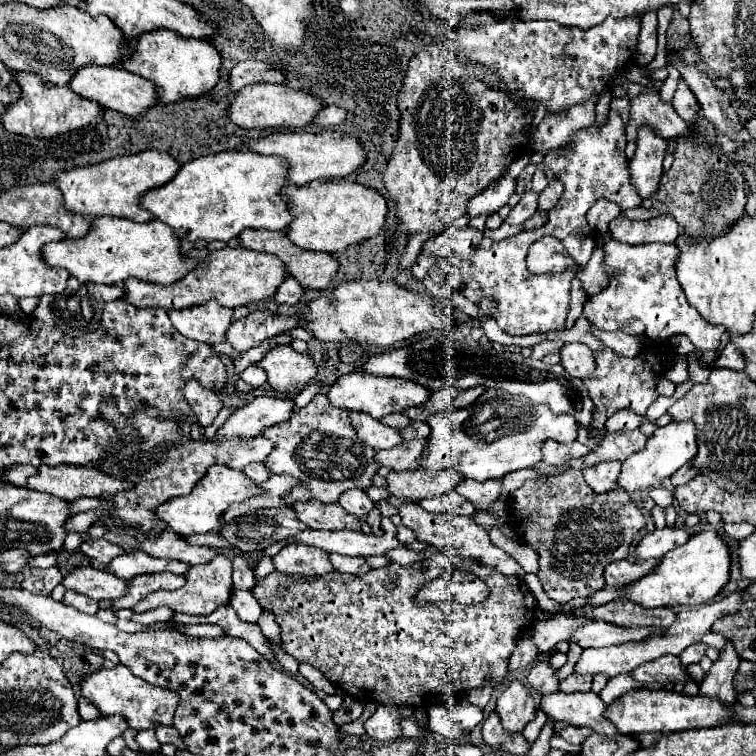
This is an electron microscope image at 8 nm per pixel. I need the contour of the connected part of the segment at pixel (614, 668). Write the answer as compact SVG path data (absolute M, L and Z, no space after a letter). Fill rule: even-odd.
M743 591L733 593L729 597L723 597L721 601L705 603L699 607L685 607L679 611L677 623L673 623L671 627L659 629L657 633L653 633L653 637L647 637L645 641L631 641L631 643L613 645L613 647L601 647L601 649L583 649L575 671L577 673L591 673L591 675L605 673L607 677L615 677L619 673L631 673L633 669L637 669L637 665L655 661L661 655L681 655L681 651L687 649L691 643L697 643L697 641L701 641L701 637L705 633L711 633L711 627L717 619L739 613L741 607L743 607Z

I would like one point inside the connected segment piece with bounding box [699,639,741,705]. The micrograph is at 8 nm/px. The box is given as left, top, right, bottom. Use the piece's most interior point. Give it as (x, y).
(719, 682)

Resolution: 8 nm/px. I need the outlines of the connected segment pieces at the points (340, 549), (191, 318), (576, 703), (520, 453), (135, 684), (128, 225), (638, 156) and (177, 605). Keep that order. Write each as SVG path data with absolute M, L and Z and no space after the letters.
M383 517L383 535L363 533L363 531L315 531L305 529L295 535L299 543L319 547L327 553L339 555L383 555L391 549L403 547L397 539L397 527L391 523L389 517Z
M207 301L187 309L171 309L167 313L173 327L183 337L203 341L207 345L225 341L225 333L233 323L233 309L221 307L217 301Z
M593 691L587 693L547 693L541 697L539 709L545 711L545 715L557 719L557 721L567 721L577 727L589 727L595 733L613 737L617 729L603 717L605 703L595 695Z
M487 389L469 409L443 411L427 419L431 427L429 445L423 451L421 467L453 467L469 479L501 479L523 467L539 463L541 445L547 439L569 443L577 439L577 421L571 415L557 415L547 405L531 405L525 397L513 397L501 389Z
M117 665L113 669L101 669L97 673L87 675L79 687L79 693L85 699L89 699L103 715L121 713L129 721L129 727L137 731L157 729L159 725L173 725L173 713L181 701L177 693L173 693L171 689L155 687L135 677L125 665Z
M97 217L93 229L85 239L67 239L57 243L47 243L43 247L43 257L51 267L63 267L81 283L107 283L117 285L129 277L137 277L149 283L169 285L179 281L185 273L197 267L197 261L181 253L181 241L169 225L161 221L133 223L129 219Z
M649 125L639 127L637 151L629 161L631 183L643 199L657 191L659 179L663 175L663 159L667 155L667 139L659 137Z
M217 557L209 565L193 565L187 573L189 573L189 581L187 581L185 587L181 587L177 591L156 591L150 593L145 601L139 601L133 609L137 609L137 613L145 613L149 609L165 605L173 607L179 613L209 615L217 607L227 605L227 601L231 597L231 587L233 587L233 581L231 581L231 561L227 561L227 557Z

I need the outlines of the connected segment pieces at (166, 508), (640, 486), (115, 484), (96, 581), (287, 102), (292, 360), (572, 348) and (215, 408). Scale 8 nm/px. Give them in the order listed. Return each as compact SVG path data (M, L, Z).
M213 465L205 477L193 487L189 495L175 497L157 507L157 517L165 521L177 535L193 535L193 533L209 533L221 527L221 515L227 511L231 503L241 503L253 495L261 495L261 487L253 483L243 471L229 469L225 465Z
M673 421L665 427L659 427L649 439L643 451L633 453L633 457L627 457L621 469L619 485L625 487L629 495L635 491L651 489L653 485L659 485L661 479L671 477L679 467L689 463L697 455L697 437L695 437L695 425L691 421Z
M21 465L21 467L11 467L5 473L5 479L13 485L35 489L35 491L45 491L53 497L73 501L79 497L101 497L101 495L115 495L123 489L129 489L129 481L121 481L115 477L109 477L93 467L73 467L73 465L57 465L57 467L39 467L33 469L31 465Z
M81 567L73 569L65 579L65 589L75 589L95 601L101 599L117 599L125 595L125 585L129 581L121 577L113 577L109 571L99 571L93 567Z
M259 83L249 85L237 93L233 105L229 109L229 119L245 129L301 129L313 123L317 113L325 105L313 93L295 91L289 85L273 85L273 83Z
M275 347L259 363L267 371L267 383L281 393L299 393L317 375L317 365L309 355L297 353L293 347Z
M565 343L561 349L561 365L569 375L585 379L595 369L593 351L581 343Z
M197 381L185 383L183 395L185 395L187 403L191 405L191 409L195 411L201 427L209 427L213 423L213 419L217 417L217 413L223 409L221 397L213 389L205 389L205 387L197 385Z

